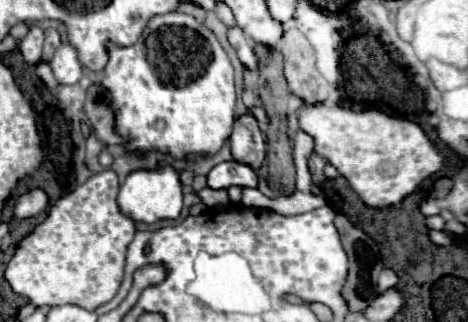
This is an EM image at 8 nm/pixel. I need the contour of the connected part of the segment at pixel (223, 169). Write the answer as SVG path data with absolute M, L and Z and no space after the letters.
M224 161L218 163L208 173L208 187L222 189L223 186L258 187L258 175L254 169L240 161Z

